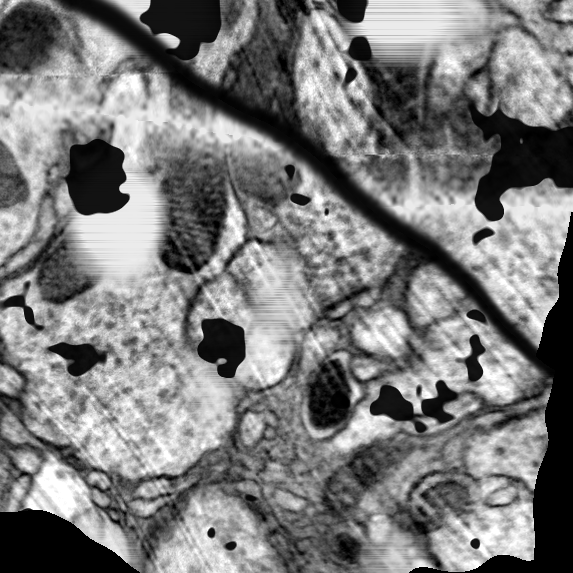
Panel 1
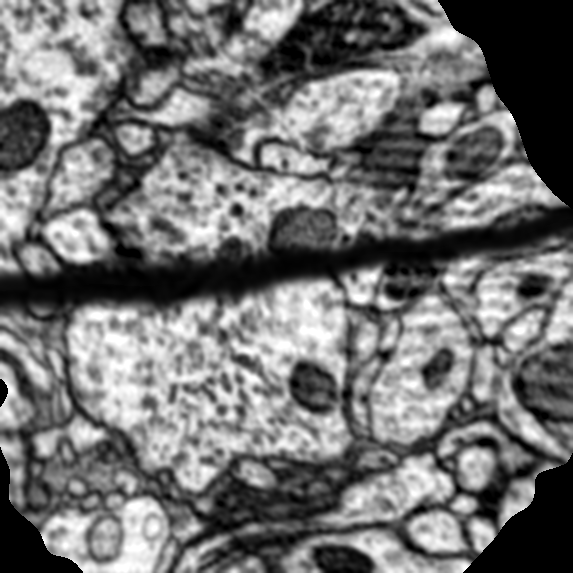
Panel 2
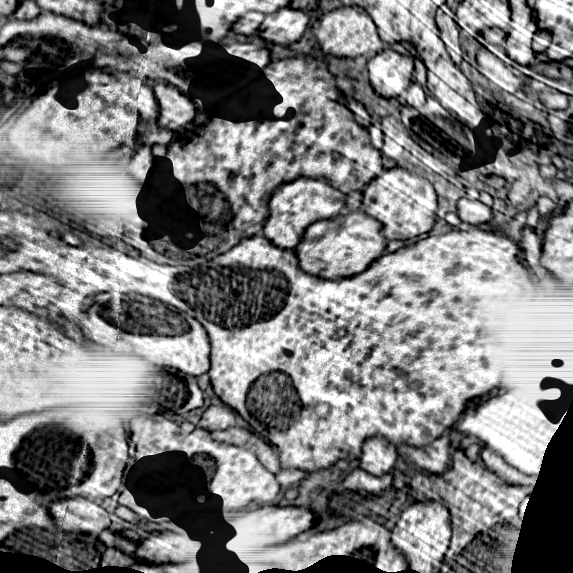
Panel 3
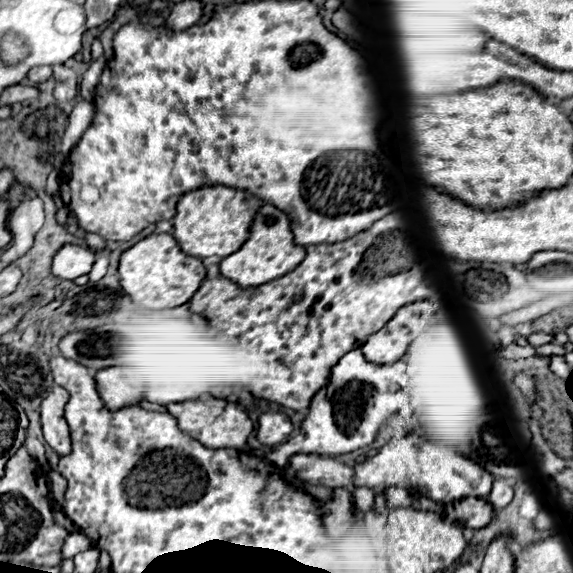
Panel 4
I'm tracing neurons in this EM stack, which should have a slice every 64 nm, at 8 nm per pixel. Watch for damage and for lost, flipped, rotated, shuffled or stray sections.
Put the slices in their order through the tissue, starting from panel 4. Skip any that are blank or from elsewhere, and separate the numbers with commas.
4, 2, 1, 3

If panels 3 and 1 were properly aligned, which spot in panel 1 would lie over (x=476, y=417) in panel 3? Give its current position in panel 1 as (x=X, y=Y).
(x=56, y=461)

